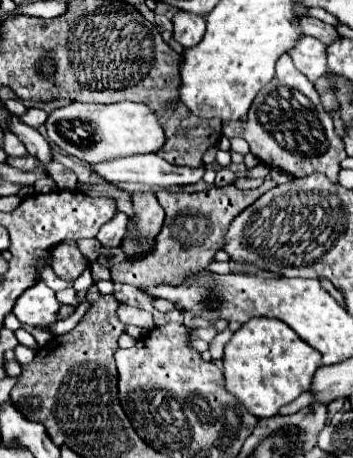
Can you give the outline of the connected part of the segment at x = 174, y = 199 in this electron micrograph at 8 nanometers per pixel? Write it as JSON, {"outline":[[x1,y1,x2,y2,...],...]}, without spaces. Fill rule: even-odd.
{"outline":[[267,179,261,187,251,191,241,191,233,185,227,187,211,187,203,193,173,193,167,189,157,191,157,199,165,209,165,223,161,233,157,235,155,249,151,255,143,259,123,262,113,266,112,281,132,284,135,287,145,285,181,285,189,273,199,273,205,269,213,255,223,247,223,237,227,233,229,223,237,213,249,207,257,197,276,186,276,183]]}

